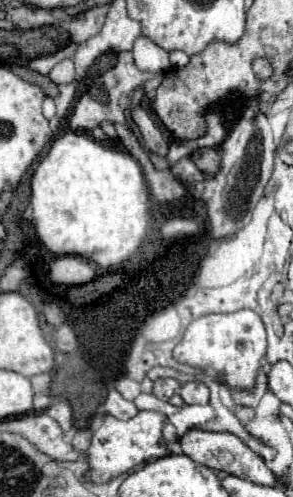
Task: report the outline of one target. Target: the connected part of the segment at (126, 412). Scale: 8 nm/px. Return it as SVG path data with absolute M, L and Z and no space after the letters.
M115 389L109 391L107 399L105 399L103 405L101 405L101 411L107 413L107 415L113 415L113 417L117 417L117 419L131 419L131 417L135 417L135 415L139 413L137 407L133 405L133 401L123 399L121 393L117 393Z

